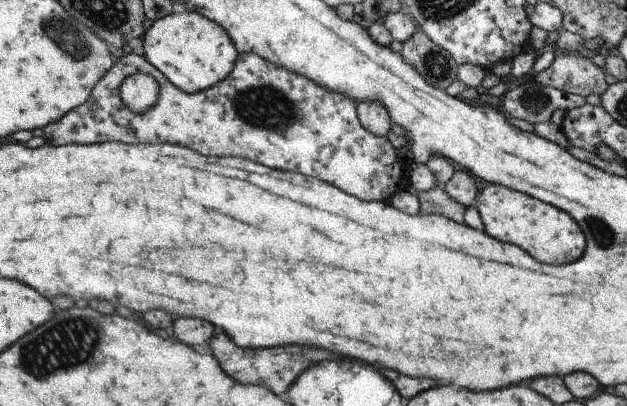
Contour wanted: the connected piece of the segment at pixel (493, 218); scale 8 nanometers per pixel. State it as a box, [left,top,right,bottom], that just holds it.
[476,185,585,263]

